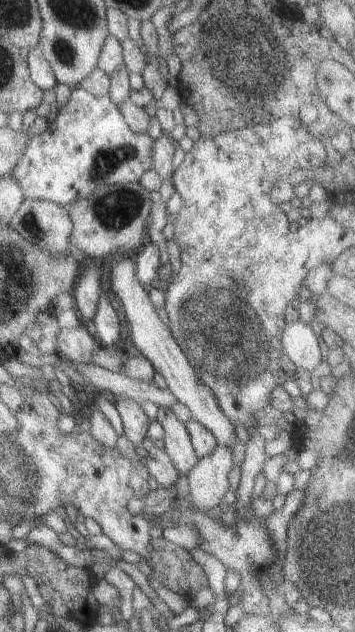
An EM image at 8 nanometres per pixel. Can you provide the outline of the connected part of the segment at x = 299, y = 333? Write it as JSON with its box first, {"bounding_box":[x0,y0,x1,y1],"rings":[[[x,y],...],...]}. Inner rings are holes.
{"bounding_box":[280,321,325,371],"rings":[[[301,321],[286,322],[280,334],[280,347],[295,368],[312,371],[325,360],[321,339]]]}

